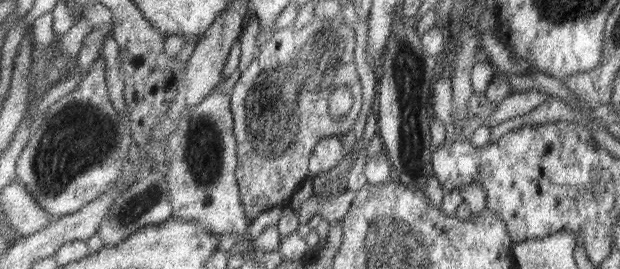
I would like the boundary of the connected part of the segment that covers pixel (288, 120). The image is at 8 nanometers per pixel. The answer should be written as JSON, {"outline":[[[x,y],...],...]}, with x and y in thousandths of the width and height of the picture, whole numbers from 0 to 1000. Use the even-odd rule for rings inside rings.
{"outline":[[[547,71],[527,78],[527,93],[502,93],[497,86],[484,112],[466,100],[447,112],[432,152],[418,175],[418,193],[413,197],[400,253],[389,271],[385,297],[374,331],[373,398],[377,431],[377,491],[384,513],[385,613],[382,625],[382,662],[390,717],[392,766],[397,770],[398,799],[405,814],[405,825],[415,814],[415,799],[421,799],[421,792],[431,788],[444,766],[465,762],[476,717],[487,699],[487,688],[500,658],[500,599],[513,532],[519,517],[552,494],[556,498],[569,472],[569,457],[576,450],[576,435],[582,420],[582,383],[585,383],[585,323],[582,323],[582,294],[579,294],[576,249],[573,249],[573,234],[569,230],[569,219],[573,219],[569,190],[573,190],[573,115],[563,93],[556,93],[553,78],[547,78]],[[550,323],[565,323],[565,335],[569,342],[571,379],[566,413],[556,435],[545,439],[534,420],[531,364],[539,338],[544,338]]]}

